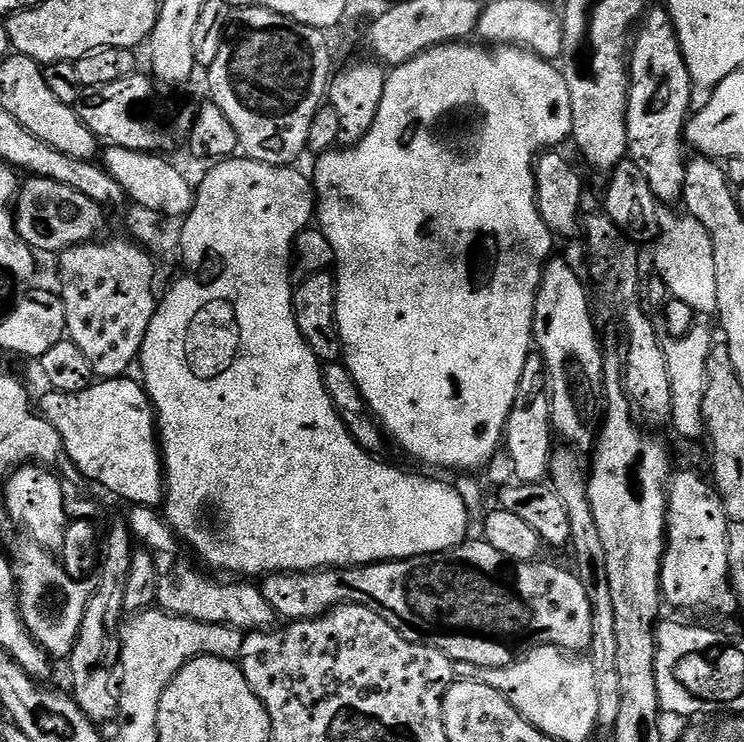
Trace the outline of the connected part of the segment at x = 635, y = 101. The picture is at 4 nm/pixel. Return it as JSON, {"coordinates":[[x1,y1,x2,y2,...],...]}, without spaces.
{"coordinates":[[667,7,655,8,643,17,630,48,628,145,631,163,640,165,656,199,661,202,679,201,684,195,688,169,684,148,686,125,690,119,688,108,693,107,693,82]]}

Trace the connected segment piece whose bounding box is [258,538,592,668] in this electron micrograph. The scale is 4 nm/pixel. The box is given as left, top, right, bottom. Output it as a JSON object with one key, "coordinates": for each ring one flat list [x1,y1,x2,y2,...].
{"coordinates":[[472,538,449,552,409,560,318,572,271,572,258,587,277,617,288,622,325,616,340,604,361,604,386,618,402,638,437,648,454,662,509,668,534,648,554,646,580,654,591,646,591,604,577,573,540,563,513,563,483,538]]}

